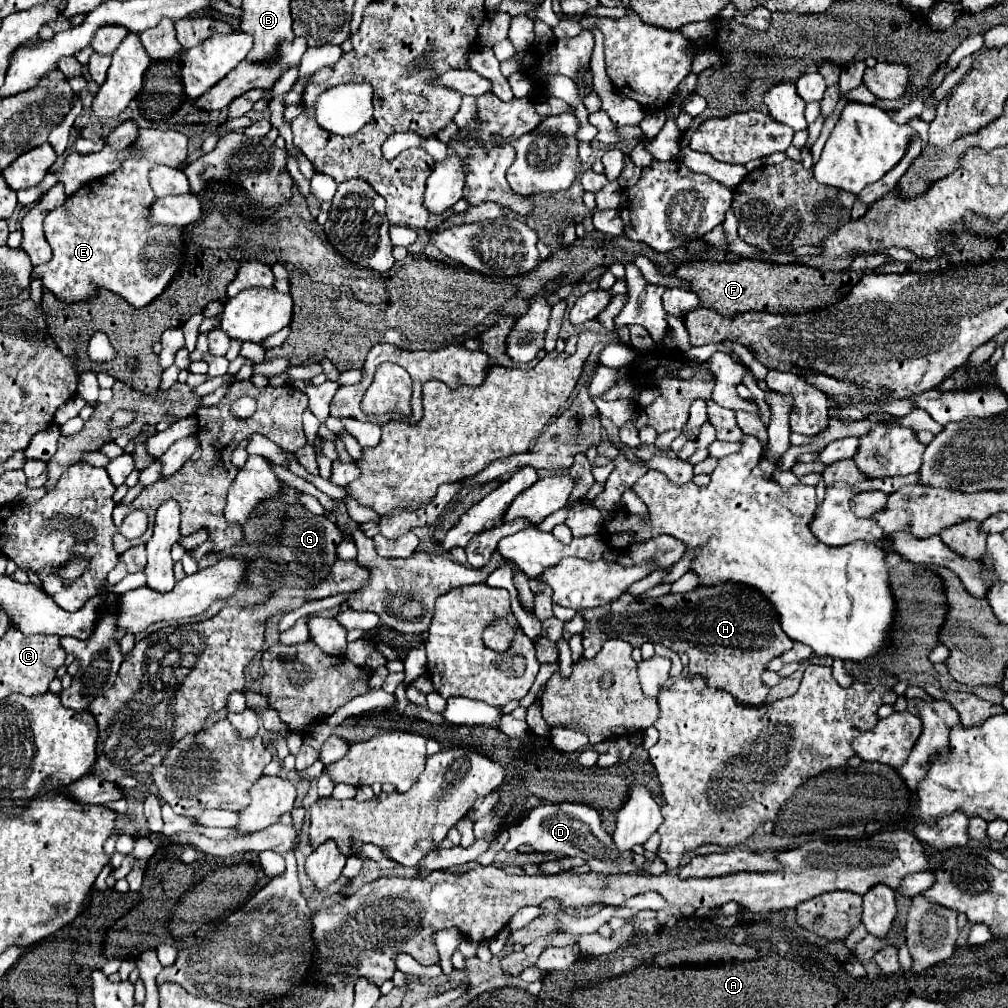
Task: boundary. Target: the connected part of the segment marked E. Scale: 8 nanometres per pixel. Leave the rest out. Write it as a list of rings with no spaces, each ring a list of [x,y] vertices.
[[[141,129],[137,145],[145,145],[145,155],[137,161],[129,157],[125,165],[117,173],[111,173],[109,177],[95,179],[89,185],[83,185],[73,197],[67,197],[67,201],[53,209],[45,217],[45,237],[53,249],[53,259],[45,265],[39,265],[33,269],[33,277],[43,279],[43,287],[53,291],[59,299],[73,303],[73,301],[85,301],[93,297],[93,293],[99,287],[105,287],[133,307],[145,307],[151,303],[175,277],[177,269],[183,263],[183,239],[181,239],[181,227],[159,227],[149,225],[147,221],[147,209],[155,199],[155,193],[149,185],[147,173],[153,165],[169,165],[179,167],[187,159],[187,137],[177,131],[159,131],[159,129]]]

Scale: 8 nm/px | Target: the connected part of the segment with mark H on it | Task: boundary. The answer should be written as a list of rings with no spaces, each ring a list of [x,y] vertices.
[[[733,581],[699,585],[687,593],[669,593],[669,595],[661,595],[657,599],[645,599],[645,601],[625,593],[625,597],[619,597],[609,605],[603,605],[597,609],[585,609],[581,611],[581,615],[585,617],[585,623],[587,623],[587,627],[583,629],[585,659],[595,657],[607,639],[623,639],[631,643],[631,647],[641,647],[645,641],[663,643],[677,653],[689,655],[689,661],[691,661],[689,675],[695,675],[695,673],[705,675],[709,685],[733,693],[741,703],[747,703],[747,705],[761,705],[765,701],[769,687],[761,681],[761,673],[767,669],[767,663],[771,659],[783,655],[793,645],[793,641],[781,629],[777,611],[767,601],[767,597],[763,597],[763,593],[759,593],[749,585],[743,585],[743,583],[737,585]]]

